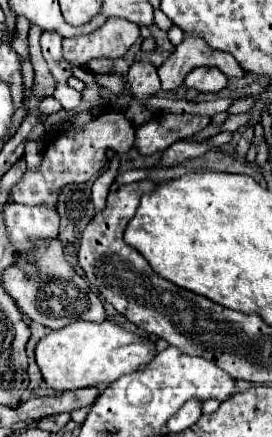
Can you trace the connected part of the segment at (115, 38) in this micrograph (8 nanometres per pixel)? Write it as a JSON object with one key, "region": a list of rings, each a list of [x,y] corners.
{"region":[[[108,18],[104,26],[86,36],[64,38],[64,60],[76,66],[84,66],[90,58],[120,58],[140,38],[138,26],[122,20]]]}

